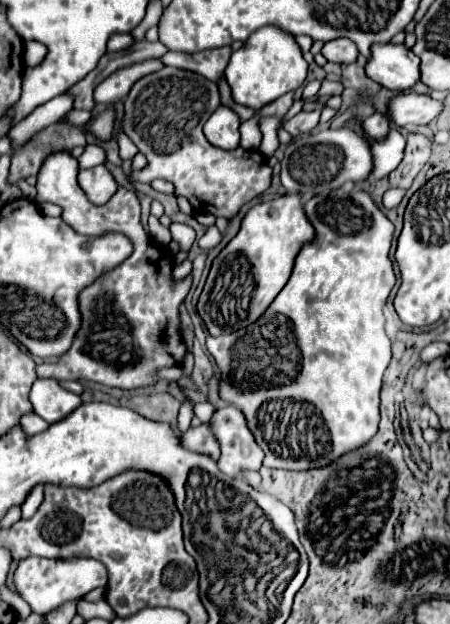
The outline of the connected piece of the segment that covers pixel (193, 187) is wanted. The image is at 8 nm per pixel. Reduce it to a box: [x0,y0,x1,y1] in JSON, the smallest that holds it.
[123,67,273,219]

